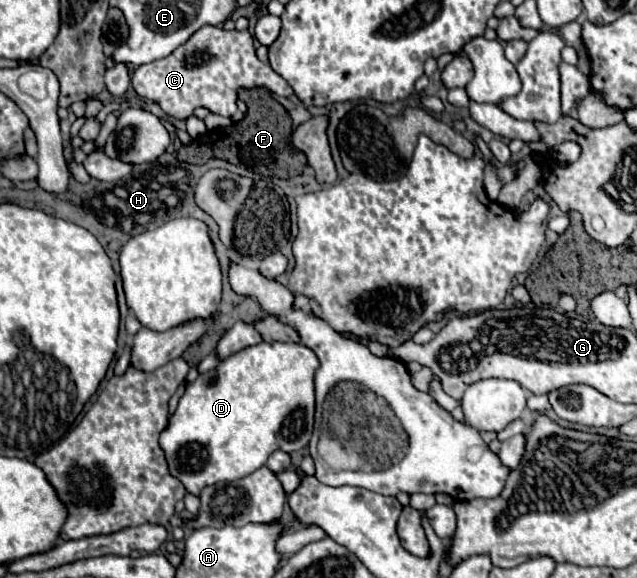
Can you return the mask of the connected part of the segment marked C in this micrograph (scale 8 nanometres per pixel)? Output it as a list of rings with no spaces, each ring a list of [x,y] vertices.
[[[203,25],[169,57],[141,65],[133,73],[131,83],[143,99],[155,101],[175,119],[187,119],[197,107],[205,107],[221,117],[231,117],[237,111],[237,91],[241,87],[267,87],[277,95],[293,95],[291,85],[277,75],[269,63],[257,59],[249,31],[225,31],[215,25]]]

